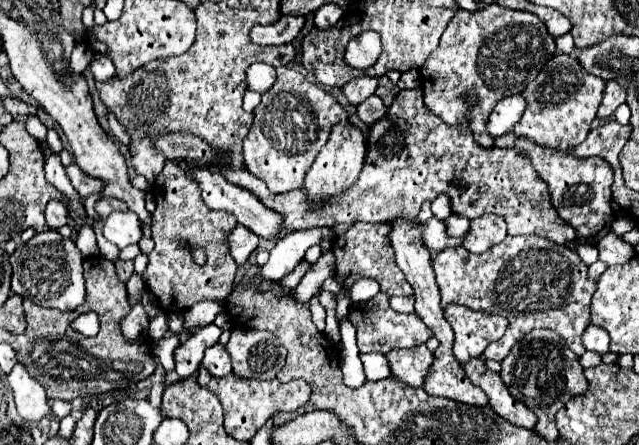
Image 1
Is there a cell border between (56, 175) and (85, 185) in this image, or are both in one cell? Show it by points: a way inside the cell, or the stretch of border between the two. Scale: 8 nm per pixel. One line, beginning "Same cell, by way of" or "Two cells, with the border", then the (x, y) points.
Two cells, with the border (66, 167), (67, 176), (69, 177), (69, 180), (71, 181), (73, 188), (75, 188), (75, 190), (79, 193), (79, 196), (83, 199)

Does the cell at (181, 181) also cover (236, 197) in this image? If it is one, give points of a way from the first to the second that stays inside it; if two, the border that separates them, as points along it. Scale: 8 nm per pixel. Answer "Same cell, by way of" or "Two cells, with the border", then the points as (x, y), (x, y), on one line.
Two cells, with the border (183, 165), (183, 168), (192, 174), (193, 182), (196, 182), (200, 188), (205, 204), (211, 210), (225, 211), (233, 214), (237, 218), (238, 223)

